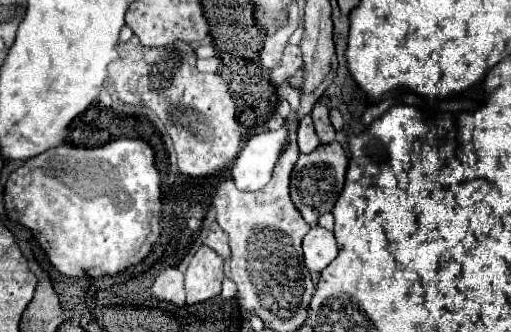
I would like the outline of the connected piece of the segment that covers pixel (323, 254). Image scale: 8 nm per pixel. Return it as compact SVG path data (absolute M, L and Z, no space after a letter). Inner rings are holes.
M315 225L303 237L303 255L309 271L323 271L337 257L337 243L331 231Z

